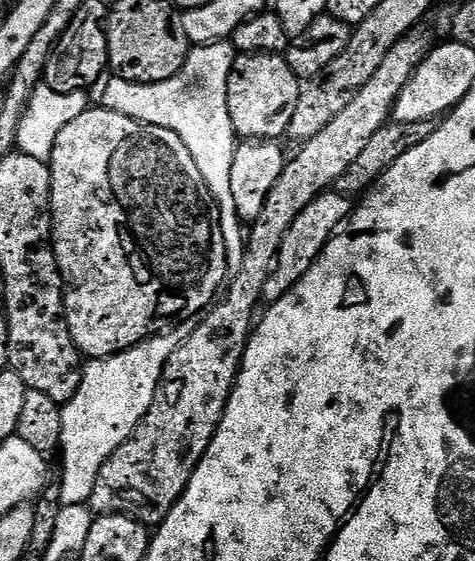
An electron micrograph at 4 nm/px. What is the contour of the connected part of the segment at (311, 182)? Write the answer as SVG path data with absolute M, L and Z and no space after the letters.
M411 34L405 36L400 42L396 42L396 46L392 46L392 50L388 50L388 54L384 58L384 62L380 62L380 70L376 70L376 74L372 74L372 78L368 78L368 82L364 82L362 89L356 93L352 98L352 102L348 102L348 106L344 106L344 110L340 110L340 114L336 114L336 118L332 118L332 122L328 122L328 126L324 126L324 130L320 130L320 134L316 134L316 138L305 141L301 145L302 148L295 156L291 155L286 161L284 170L280 174L280 178L276 180L276 186L272 186L272 194L268 194L268 202L264 202L264 211L260 214L260 218L248 228L248 239L246 241L246 251L240 257L242 265L238 268L238 273L233 273L232 279L229 281L228 287L225 289L224 297L226 300L219 299L205 313L202 325L195 330L189 337L188 335L183 339L182 345L174 351L172 358L166 363L166 371L162 374L162 383L159 384L156 394L154 395L154 405L146 411L146 416L138 424L136 431L130 435L129 440L125 440L119 448L108 458L108 462L104 462L104 466L100 470L100 474L96 478L96 486L94 492L91 494L88 501L88 507L91 512L95 514L113 514L116 516L131 516L133 520L139 520L140 523L147 526L157 526L163 524L168 518L168 514L176 506L176 502L183 494L186 493L188 482L192 478L192 474L196 470L196 466L204 458L204 454L208 450L210 443L214 441L214 435L218 429L218 423L224 418L226 413L226 404L230 401L230 391L234 389L234 381L238 378L238 369L242 367L242 355L246 353L246 343L250 341L252 329L256 324L256 315L254 311L257 310L258 304L263 303L262 291L264 284L268 282L270 272L274 269L274 265L278 263L278 255L280 254L280 246L284 242L284 234L288 234L288 230L292 226L292 222L296 222L296 218L304 210L304 206L308 206L315 198L322 192L333 189L338 183L338 179L344 174L344 170L348 170L348 166L352 166L352 162L356 162L356 158L361 152L364 151L364 146L368 146L368 142L372 142L372 137L376 135L376 130L380 130L391 119L396 102L400 98L400 94L404 90L404 86L408 86L408 82L416 74L416 70L424 63L426 57L432 51L432 43L426 36L418 36L419 34Z

